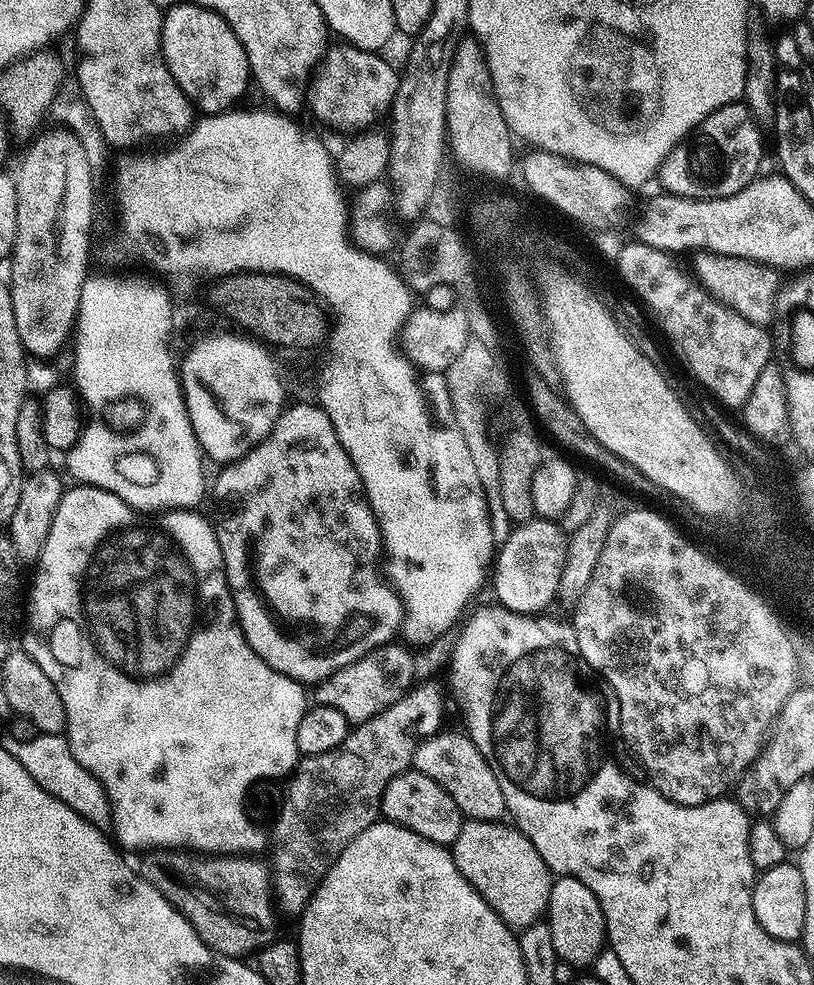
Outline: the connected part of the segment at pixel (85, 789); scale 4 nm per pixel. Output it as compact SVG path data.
M41 734L34 738L34 742L18 742L18 738L10 735L5 735L3 739L2 746L5 750L18 758L22 766L26 766L26 774L30 774L30 778L34 778L34 782L38 782L42 790L58 798L58 802L66 802L70 810L82 814L82 818L89 820L95 828L104 830L111 825L112 807L106 790L98 782L98 778L94 778L94 774L90 774L90 770L86 770L86 766L82 766L78 758L74 758L67 735Z

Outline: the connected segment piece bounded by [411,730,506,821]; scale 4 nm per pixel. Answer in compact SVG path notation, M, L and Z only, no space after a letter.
M441 730L423 737L412 754L411 767L426 774L426 778L434 778L434 782L454 798L458 810L468 820L499 821L505 815L504 795L498 786L498 778L494 778L486 758L482 758L474 742L463 731Z

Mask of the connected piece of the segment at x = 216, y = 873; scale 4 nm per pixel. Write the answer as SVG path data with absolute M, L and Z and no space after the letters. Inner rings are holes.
M152 850L141 864L140 877L188 919L205 946L221 956L248 958L277 939L277 911L270 895L270 872L248 856L193 858L184 850Z

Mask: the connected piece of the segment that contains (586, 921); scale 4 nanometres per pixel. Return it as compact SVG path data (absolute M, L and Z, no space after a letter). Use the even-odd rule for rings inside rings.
M556 876L552 881L550 902L546 913L546 923L550 938L554 940L556 959L561 965L573 964L576 968L595 965L597 956L606 948L604 931L604 911L582 882L573 876Z

